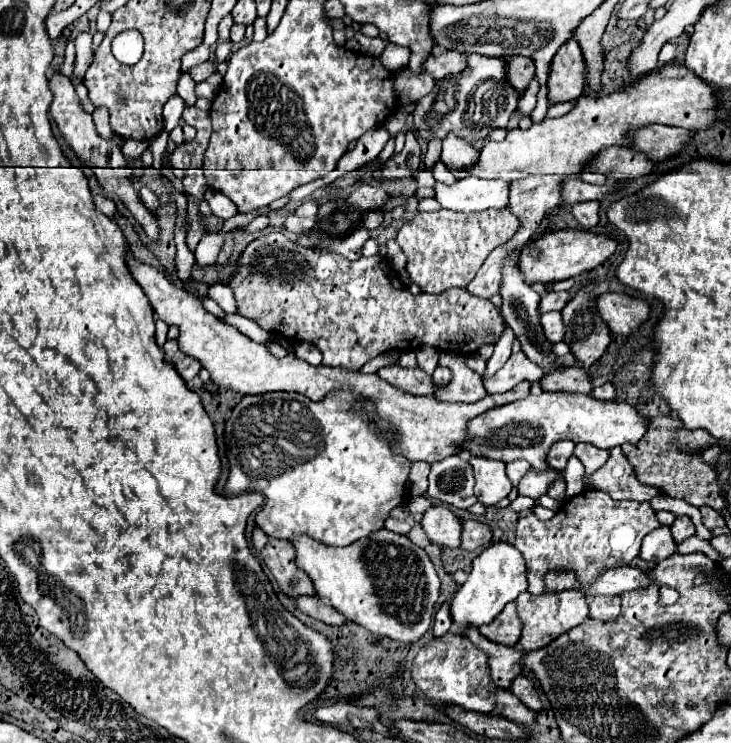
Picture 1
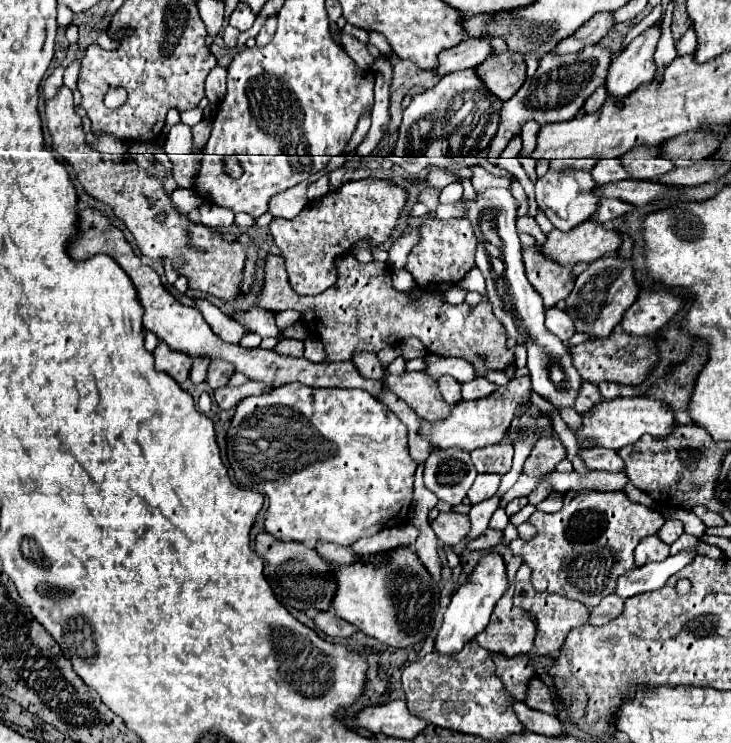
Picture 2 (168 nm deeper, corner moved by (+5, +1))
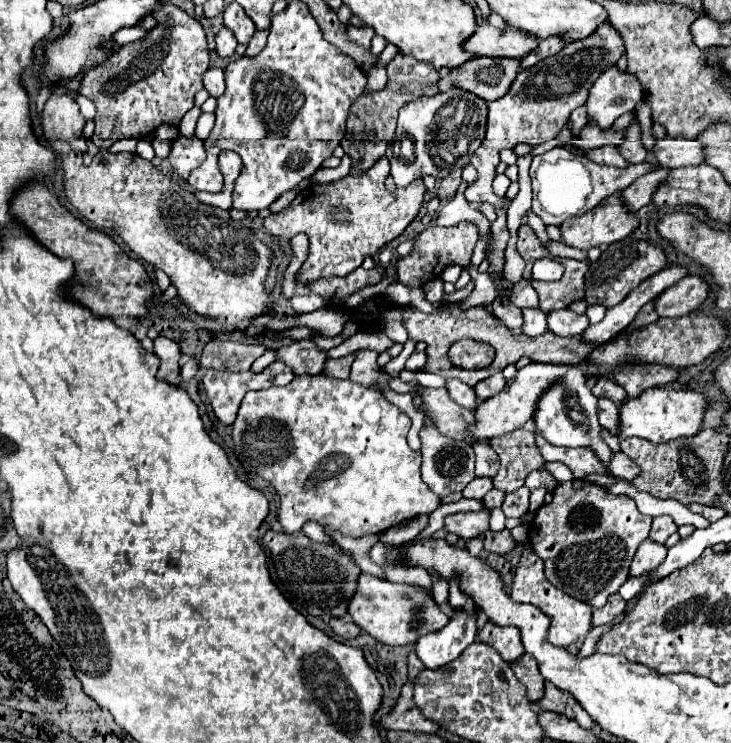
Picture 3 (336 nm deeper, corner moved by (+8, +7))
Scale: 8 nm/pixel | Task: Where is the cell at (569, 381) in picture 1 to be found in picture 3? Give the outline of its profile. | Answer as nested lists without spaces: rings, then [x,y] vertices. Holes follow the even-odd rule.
[[[598,398],[598,422],[608,428],[612,434],[616,434],[618,428],[618,406],[612,400]]]

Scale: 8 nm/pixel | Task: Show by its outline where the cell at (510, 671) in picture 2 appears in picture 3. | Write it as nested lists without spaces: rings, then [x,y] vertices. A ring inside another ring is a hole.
[[[524,654],[522,658],[514,660],[512,664],[512,672],[518,676],[518,680],[526,686],[526,696],[530,702],[536,702],[542,698],[542,688],[544,688],[544,680],[542,674],[538,672],[538,664],[534,664],[534,658],[530,654]]]

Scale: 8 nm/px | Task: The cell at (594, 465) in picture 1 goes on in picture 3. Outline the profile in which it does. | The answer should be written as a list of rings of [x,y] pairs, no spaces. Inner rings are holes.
[[[612,452],[612,458],[610,458],[610,472],[618,478],[624,478],[624,480],[632,480],[636,474],[638,474],[638,466],[624,454],[624,452]]]

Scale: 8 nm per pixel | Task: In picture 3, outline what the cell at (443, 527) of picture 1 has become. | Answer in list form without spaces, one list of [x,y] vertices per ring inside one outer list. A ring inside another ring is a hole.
[[[480,510],[480,512],[456,512],[456,514],[450,514],[444,520],[444,528],[446,528],[446,532],[458,534],[462,540],[480,536],[482,532],[488,530],[488,512]]]

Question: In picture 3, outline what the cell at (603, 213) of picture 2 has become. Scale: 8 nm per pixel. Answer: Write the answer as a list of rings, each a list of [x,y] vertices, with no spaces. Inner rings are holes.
[[[660,168],[656,172],[650,172],[642,178],[638,178],[634,184],[630,184],[630,188],[622,190],[620,192],[620,198],[624,202],[624,206],[630,210],[630,212],[638,212],[642,206],[650,204],[650,198],[654,194],[654,188],[666,178],[668,174],[668,168]]]

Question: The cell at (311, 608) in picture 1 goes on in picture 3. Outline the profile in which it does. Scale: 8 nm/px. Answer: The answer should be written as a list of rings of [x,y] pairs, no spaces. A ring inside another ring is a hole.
[[[332,618],[330,622],[328,622],[328,626],[332,628],[332,632],[334,634],[338,634],[338,636],[344,636],[346,640],[350,640],[350,638],[356,638],[358,636],[358,632],[360,632],[360,628],[350,620],[344,620],[344,618]]]

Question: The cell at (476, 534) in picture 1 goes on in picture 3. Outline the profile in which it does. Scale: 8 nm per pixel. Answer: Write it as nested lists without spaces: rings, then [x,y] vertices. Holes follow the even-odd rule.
[[[506,528],[500,532],[488,530],[480,536],[480,540],[484,542],[484,550],[496,552],[496,554],[508,554],[514,548],[514,538],[510,536],[510,532]]]

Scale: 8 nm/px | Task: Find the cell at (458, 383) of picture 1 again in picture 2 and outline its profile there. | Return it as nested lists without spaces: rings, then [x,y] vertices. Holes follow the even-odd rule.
[[[477,378],[477,380],[461,384],[463,400],[479,400],[479,398],[485,398],[485,396],[493,394],[495,390],[497,390],[497,386],[493,382],[489,382],[487,378]]]

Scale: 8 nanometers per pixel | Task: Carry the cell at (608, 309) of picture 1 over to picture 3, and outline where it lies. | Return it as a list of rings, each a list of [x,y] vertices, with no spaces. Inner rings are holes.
[[[686,276],[666,288],[656,300],[654,310],[660,318],[686,316],[696,310],[708,296],[708,284],[698,276]]]

